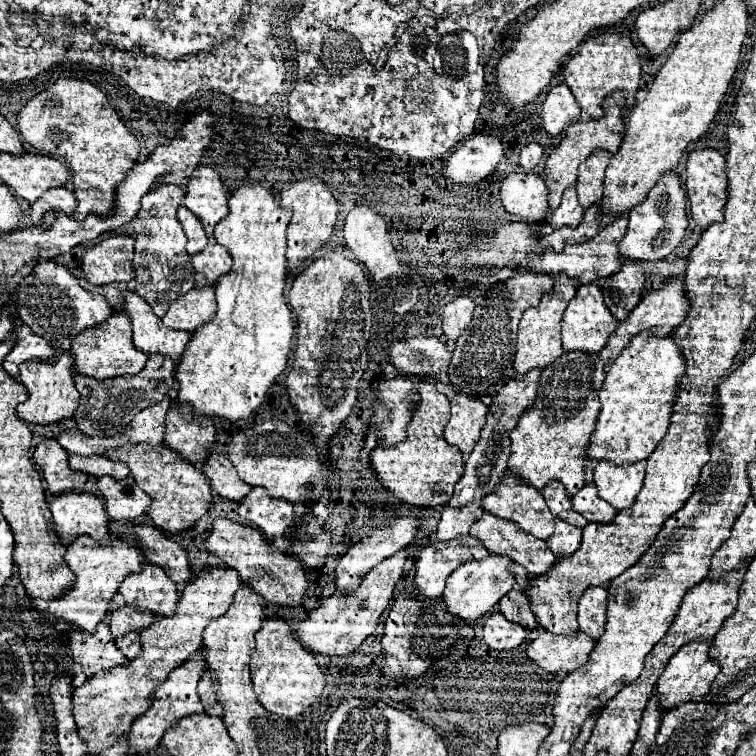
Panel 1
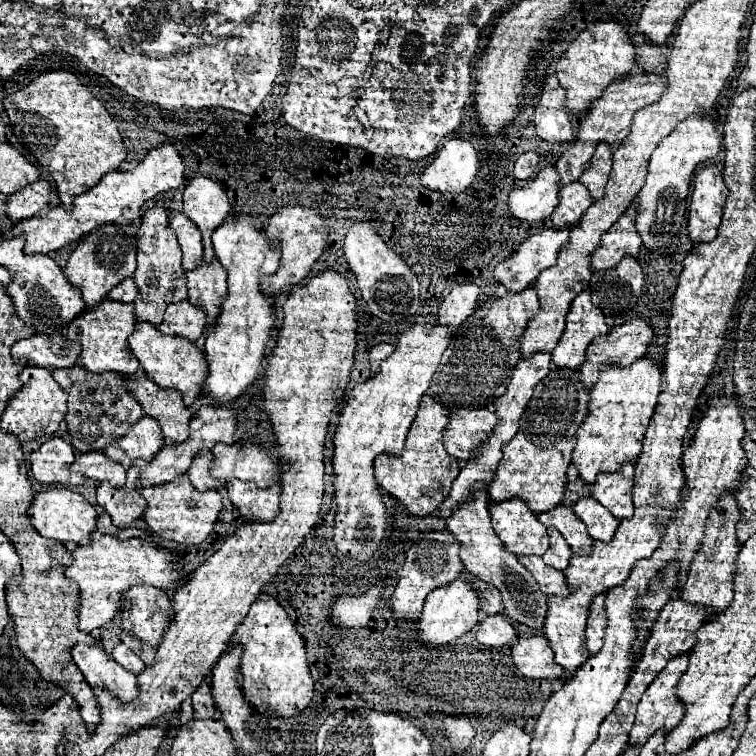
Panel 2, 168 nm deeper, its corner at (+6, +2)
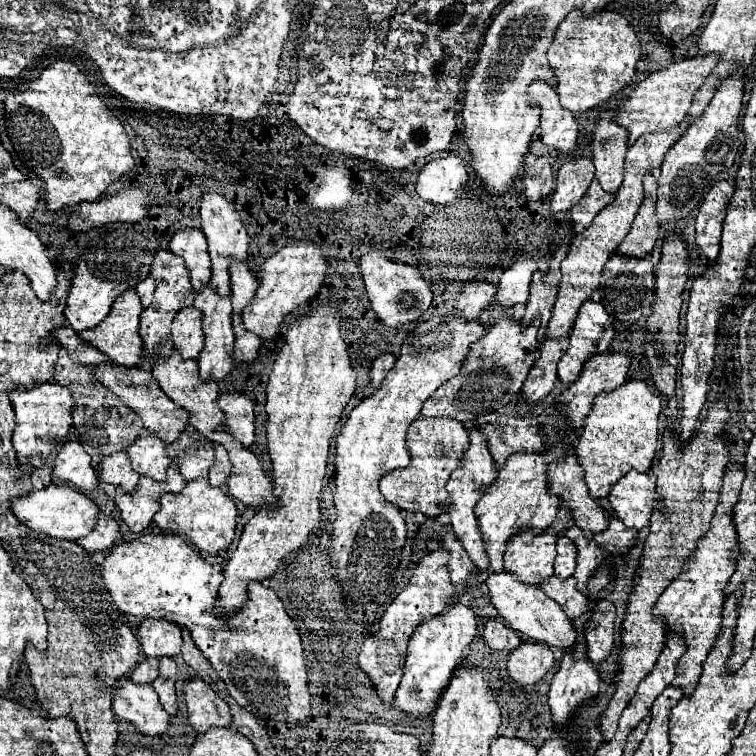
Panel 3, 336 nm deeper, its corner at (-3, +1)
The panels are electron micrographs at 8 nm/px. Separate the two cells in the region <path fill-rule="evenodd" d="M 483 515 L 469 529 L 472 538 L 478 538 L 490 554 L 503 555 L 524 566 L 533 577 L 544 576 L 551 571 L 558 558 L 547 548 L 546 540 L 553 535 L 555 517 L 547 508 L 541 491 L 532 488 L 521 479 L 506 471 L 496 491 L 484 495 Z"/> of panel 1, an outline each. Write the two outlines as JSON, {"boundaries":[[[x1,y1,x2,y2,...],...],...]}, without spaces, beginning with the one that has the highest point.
{"boundaries":[[[506,471,504,479,499,487,496,487,496,491,492,491,492,494,484,495,482,507,483,511,493,513,493,515,502,518,502,520,515,523,519,530,523,530,523,532,531,534,539,540,546,541,553,535,555,517,552,516,551,511,547,508,543,494,541,494,541,491,522,482,511,471]],[[483,511,480,519,476,519,475,523,472,523,469,535,472,538,481,540,490,554,511,558,516,564,524,566,524,569,527,569,528,573,531,573,533,577,544,576,558,562,558,558,547,548,546,541,539,540,531,534,519,530,515,523,502,520,502,518,498,518,498,516,487,511]]]}

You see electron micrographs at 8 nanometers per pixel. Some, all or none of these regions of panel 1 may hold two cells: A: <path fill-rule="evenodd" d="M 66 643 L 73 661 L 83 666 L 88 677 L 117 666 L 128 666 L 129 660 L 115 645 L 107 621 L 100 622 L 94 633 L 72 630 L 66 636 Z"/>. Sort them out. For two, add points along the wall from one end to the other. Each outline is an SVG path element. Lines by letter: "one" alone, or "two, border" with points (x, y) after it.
A: one

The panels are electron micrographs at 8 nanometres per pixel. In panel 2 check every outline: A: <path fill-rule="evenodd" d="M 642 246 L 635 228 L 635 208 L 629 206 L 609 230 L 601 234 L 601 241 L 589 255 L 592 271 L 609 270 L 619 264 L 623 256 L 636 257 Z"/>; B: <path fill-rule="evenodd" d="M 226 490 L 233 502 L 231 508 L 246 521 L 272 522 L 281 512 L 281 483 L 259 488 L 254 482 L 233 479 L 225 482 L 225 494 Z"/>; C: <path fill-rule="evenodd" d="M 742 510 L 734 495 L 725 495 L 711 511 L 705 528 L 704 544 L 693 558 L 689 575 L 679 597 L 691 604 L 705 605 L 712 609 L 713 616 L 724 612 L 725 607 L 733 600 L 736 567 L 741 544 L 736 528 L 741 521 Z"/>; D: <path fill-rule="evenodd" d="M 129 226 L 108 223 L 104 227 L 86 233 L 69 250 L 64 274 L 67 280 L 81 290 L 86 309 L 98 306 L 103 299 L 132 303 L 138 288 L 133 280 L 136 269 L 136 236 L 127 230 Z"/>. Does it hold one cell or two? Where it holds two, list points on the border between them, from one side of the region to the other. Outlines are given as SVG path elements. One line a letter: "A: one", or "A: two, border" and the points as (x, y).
A: one
B: one
C: one
D: two, border (132, 279), (130, 277), (123, 279), (106, 296)

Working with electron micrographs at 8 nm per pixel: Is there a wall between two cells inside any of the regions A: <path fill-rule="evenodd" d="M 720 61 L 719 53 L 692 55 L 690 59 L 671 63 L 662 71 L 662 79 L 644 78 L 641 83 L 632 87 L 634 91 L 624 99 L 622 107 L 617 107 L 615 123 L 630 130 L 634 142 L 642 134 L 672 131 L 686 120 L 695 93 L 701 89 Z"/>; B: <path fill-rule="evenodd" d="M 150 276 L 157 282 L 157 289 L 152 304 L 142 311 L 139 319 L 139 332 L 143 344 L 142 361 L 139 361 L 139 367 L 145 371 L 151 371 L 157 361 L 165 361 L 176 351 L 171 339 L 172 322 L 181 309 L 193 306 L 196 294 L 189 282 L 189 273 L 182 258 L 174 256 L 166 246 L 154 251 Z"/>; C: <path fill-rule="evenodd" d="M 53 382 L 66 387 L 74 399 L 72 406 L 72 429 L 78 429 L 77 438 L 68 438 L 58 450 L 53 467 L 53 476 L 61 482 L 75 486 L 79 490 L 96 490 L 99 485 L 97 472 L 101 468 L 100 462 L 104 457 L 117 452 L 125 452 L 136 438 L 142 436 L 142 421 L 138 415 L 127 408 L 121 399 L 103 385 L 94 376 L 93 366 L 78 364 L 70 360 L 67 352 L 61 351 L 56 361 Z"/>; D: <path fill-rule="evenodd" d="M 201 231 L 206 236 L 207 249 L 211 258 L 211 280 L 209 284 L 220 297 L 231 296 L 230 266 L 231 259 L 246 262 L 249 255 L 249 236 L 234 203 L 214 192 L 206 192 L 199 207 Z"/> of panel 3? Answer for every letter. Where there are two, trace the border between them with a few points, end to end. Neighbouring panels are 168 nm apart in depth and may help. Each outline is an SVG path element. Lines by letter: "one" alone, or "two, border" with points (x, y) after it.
A: one
B: one
C: two, border (77, 438), (89, 456), (91, 465), (97, 471)
D: one

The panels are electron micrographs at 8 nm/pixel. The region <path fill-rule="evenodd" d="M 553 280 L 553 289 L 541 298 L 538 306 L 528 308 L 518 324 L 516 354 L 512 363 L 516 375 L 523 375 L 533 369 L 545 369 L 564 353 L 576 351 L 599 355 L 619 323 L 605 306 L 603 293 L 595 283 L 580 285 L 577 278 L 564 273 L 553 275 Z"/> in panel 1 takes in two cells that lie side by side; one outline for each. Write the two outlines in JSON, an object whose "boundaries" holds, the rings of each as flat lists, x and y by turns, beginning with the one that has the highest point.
{"boundaries":[[[564,273,553,275,553,280,553,289,541,298,538,306,528,308,518,324,516,354,512,363,516,375,523,375,533,369,545,369,564,354,561,336,563,314,569,302,575,298,580,283,577,278]],[[595,283,579,285,575,298,569,302,563,314,561,336,564,353,576,351,599,355,618,323,605,306,600,287]]]}

